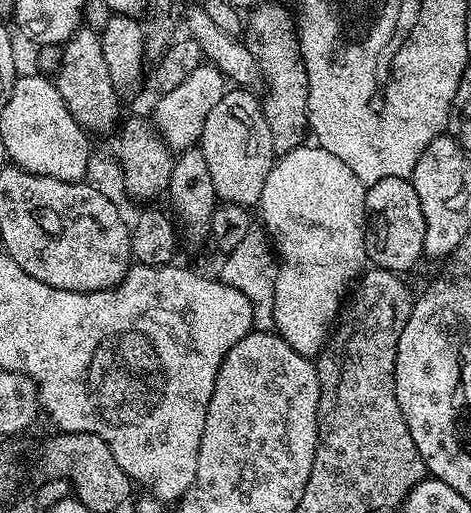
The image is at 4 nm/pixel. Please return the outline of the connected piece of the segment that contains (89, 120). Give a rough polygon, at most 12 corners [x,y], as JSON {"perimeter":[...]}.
{"perimeter":[[79,28],[56,85],[87,135],[119,129],[101,33]]}

